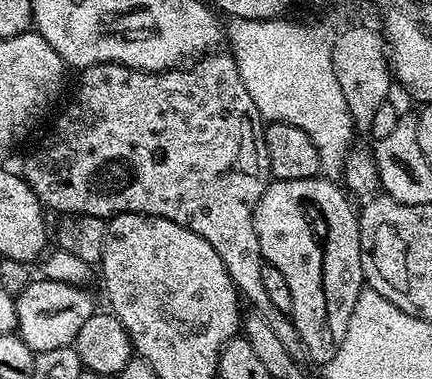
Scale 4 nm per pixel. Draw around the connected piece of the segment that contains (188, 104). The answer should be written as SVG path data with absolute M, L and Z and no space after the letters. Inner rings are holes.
M212 51L199 59L193 60L187 67L165 69L158 73L146 73L136 67L129 67L123 63L105 63L92 65L79 74L80 82L76 85L76 105L68 105L60 113L60 118L52 125L52 133L48 133L40 141L40 146L24 161L22 176L25 183L34 191L45 210L57 209L60 215L75 215L77 217L103 217L111 219L123 213L141 213L151 217L170 219L170 223L178 223L194 235L202 235L214 251L218 251L218 259L228 268L228 274L232 284L236 286L239 296L245 302L252 304L251 308L270 326L280 321L280 316L285 310L276 313L278 307L270 303L262 284L262 267L265 259L258 243L258 231L256 230L256 204L262 199L262 195L268 190L272 172L270 171L270 159L266 155L266 143L264 142L265 122L260 116L258 107L254 107L254 99L250 99L250 91L246 91L246 83L242 83L242 75L238 75L236 59L231 52Z

